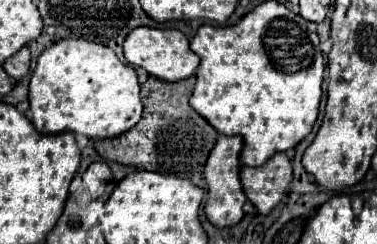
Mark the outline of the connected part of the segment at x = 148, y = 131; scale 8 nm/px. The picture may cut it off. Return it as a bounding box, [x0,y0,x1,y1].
[95,77,217,177]

